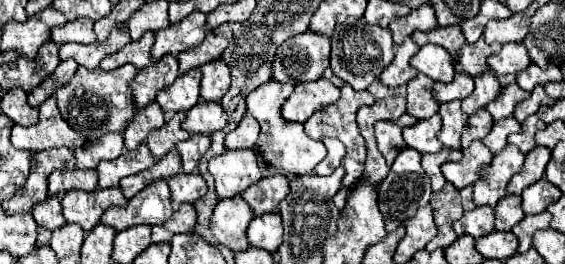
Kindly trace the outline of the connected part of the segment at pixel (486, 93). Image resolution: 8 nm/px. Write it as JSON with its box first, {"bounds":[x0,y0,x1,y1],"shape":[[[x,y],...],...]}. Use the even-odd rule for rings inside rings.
{"bounds":[463,73,501,115],"shape":[[[483,73],[475,77],[475,91],[471,93],[471,97],[463,99],[463,111],[467,115],[475,115],[477,109],[483,109],[487,103],[495,101],[499,93],[501,93],[501,85],[497,77],[493,73]]]}

